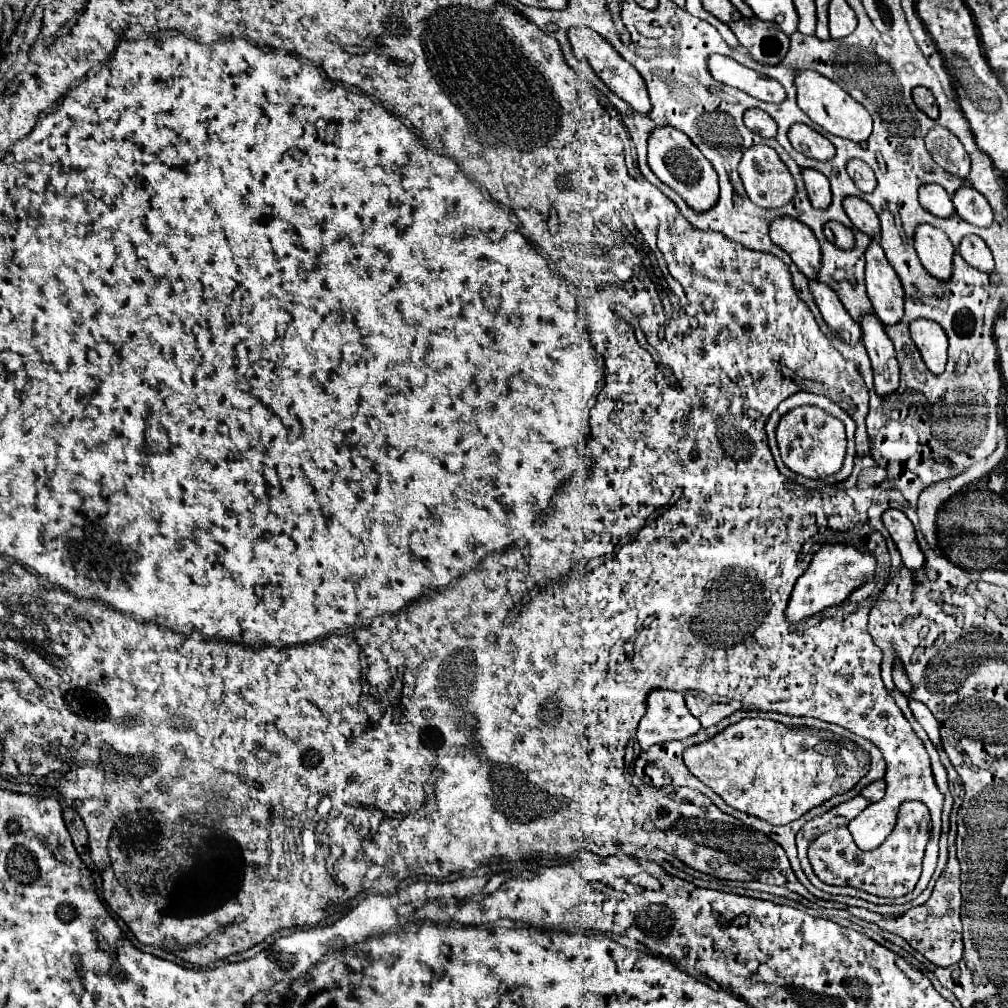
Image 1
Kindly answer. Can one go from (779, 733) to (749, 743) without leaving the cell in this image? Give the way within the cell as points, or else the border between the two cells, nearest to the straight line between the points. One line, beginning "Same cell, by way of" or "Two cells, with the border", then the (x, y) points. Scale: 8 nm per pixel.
Same cell, by way of (771, 736)

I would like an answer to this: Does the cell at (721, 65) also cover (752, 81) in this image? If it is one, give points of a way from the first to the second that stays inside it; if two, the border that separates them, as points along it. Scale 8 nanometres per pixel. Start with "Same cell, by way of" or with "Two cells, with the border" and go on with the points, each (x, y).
Same cell, by way of (737, 76)

